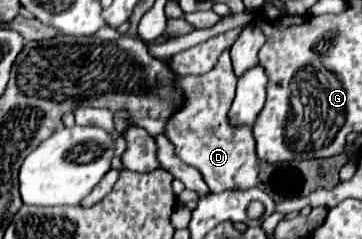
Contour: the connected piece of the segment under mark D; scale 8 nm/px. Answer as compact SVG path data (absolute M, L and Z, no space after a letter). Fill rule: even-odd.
M228 51L222 53L218 65L204 75L176 77L178 87L184 91L184 107L168 119L166 137L176 147L176 155L196 167L212 193L228 189L252 189L258 185L258 157L254 137L248 127L234 129L228 123L228 111L236 91L236 75Z

